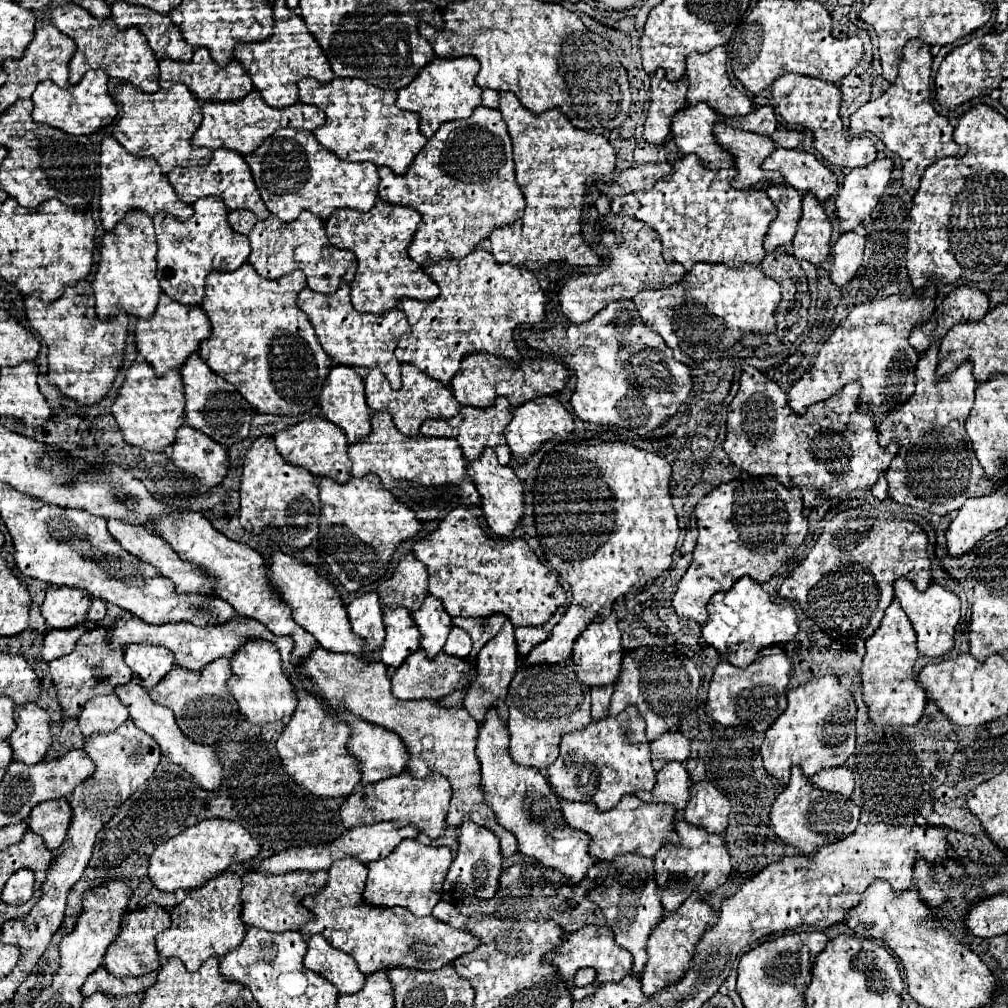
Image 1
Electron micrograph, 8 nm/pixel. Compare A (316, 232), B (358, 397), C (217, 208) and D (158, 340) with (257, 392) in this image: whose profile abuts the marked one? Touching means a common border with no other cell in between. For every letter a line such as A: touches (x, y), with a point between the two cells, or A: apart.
A: touches (280, 276)
B: touches (323, 384)
C: touches (218, 270)
D: touches (209, 324)

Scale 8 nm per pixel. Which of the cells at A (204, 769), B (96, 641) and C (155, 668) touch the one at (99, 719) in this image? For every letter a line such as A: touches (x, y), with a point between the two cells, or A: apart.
A: touches (123, 704)
B: touches (90, 698)
C: apart

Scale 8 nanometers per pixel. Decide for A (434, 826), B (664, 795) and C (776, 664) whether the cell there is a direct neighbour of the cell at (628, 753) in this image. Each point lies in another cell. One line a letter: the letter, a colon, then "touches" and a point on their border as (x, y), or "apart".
A: apart
B: touches (648, 790)
C: apart

